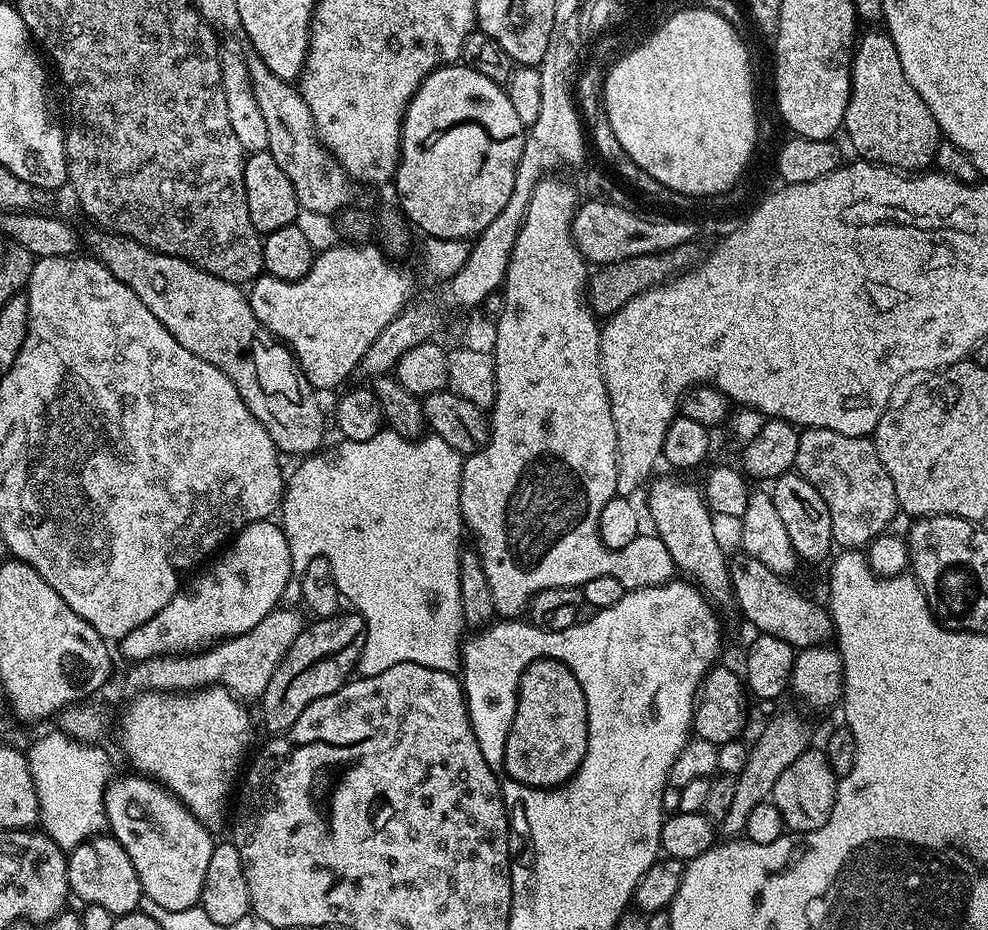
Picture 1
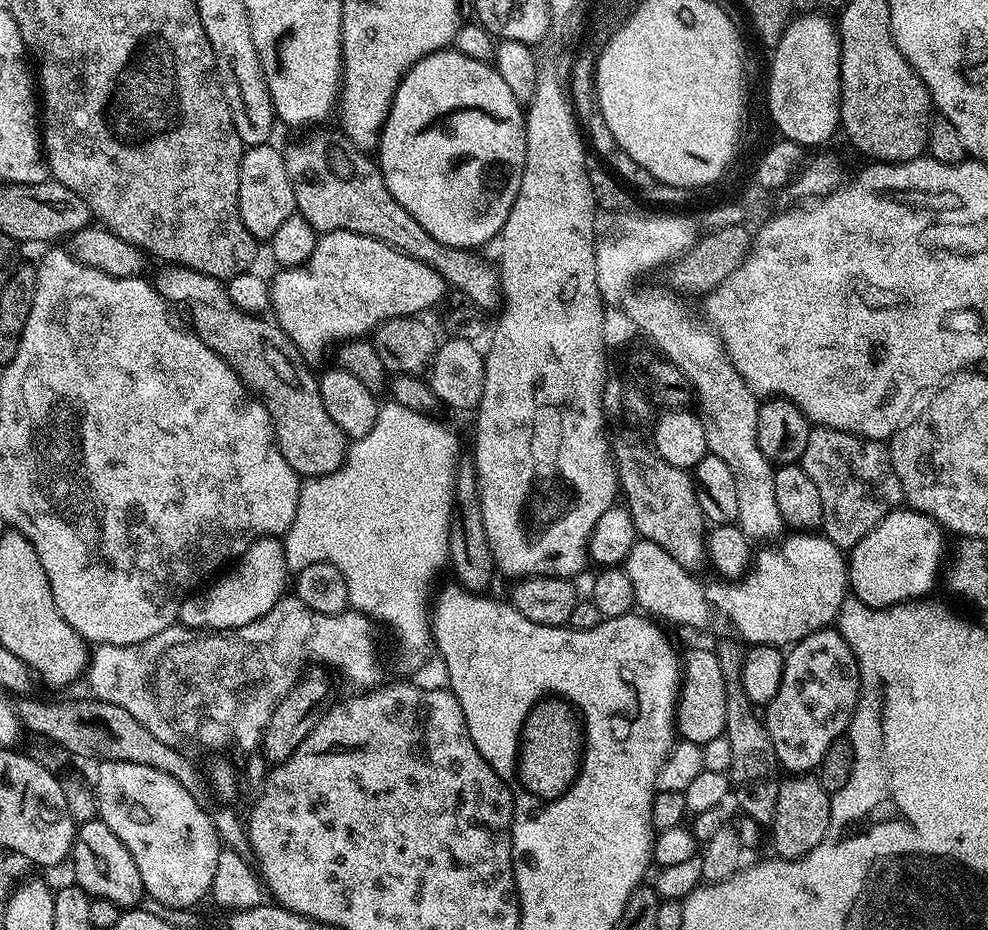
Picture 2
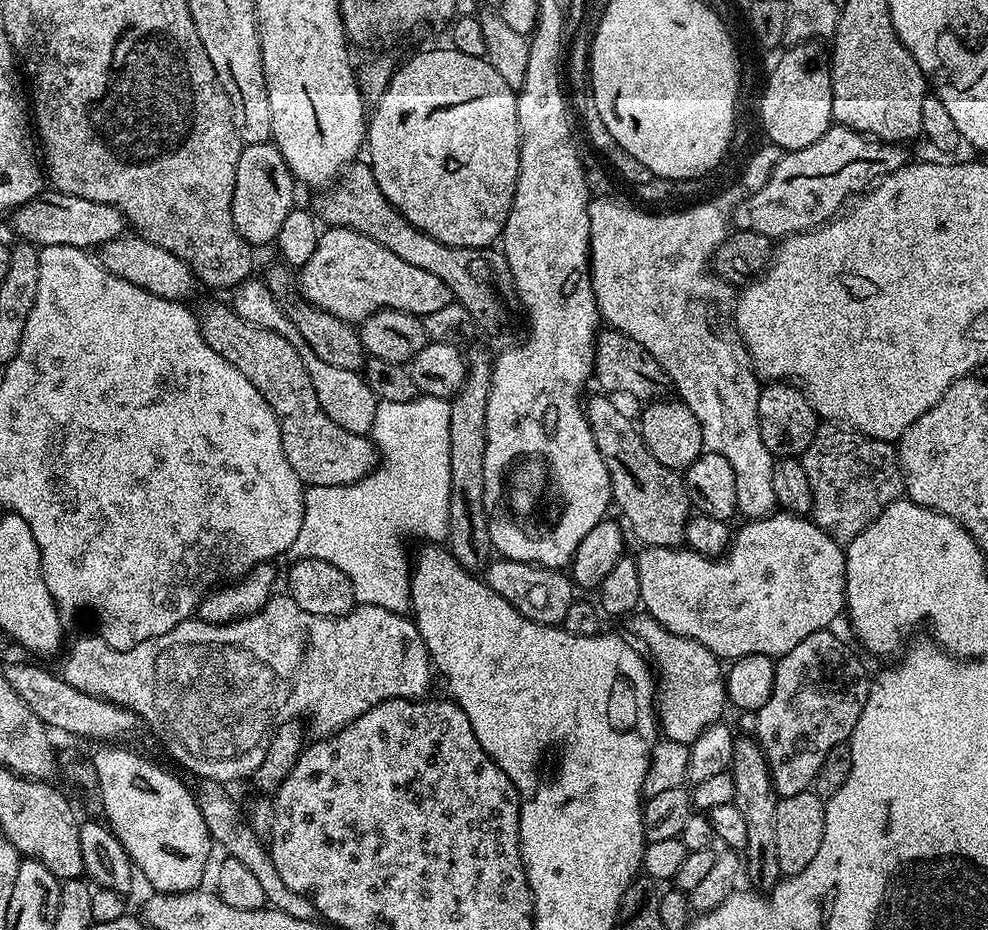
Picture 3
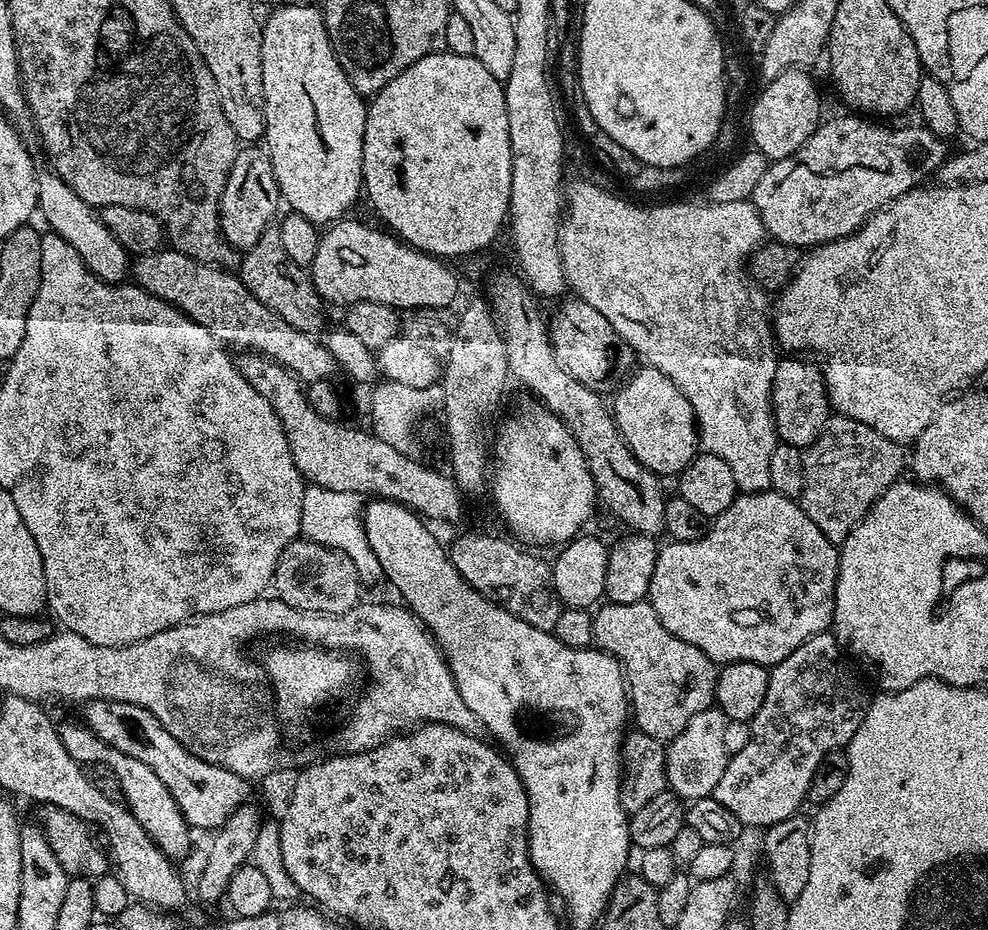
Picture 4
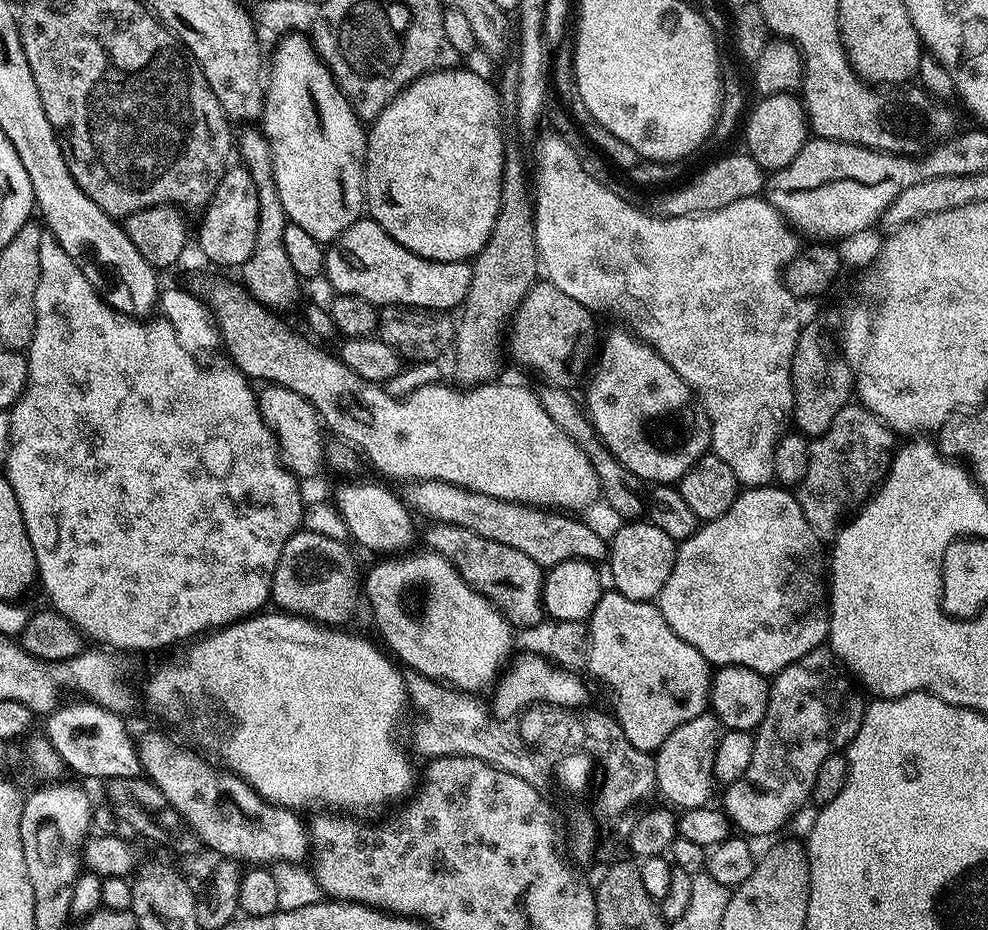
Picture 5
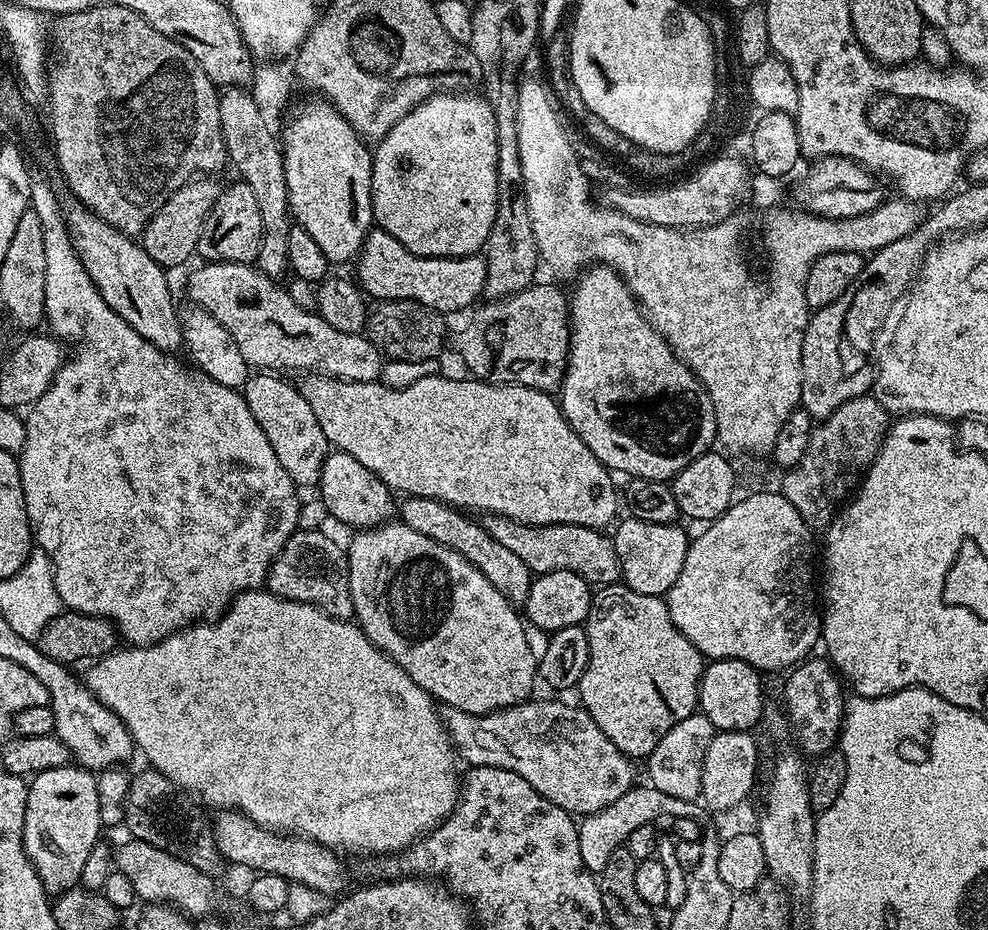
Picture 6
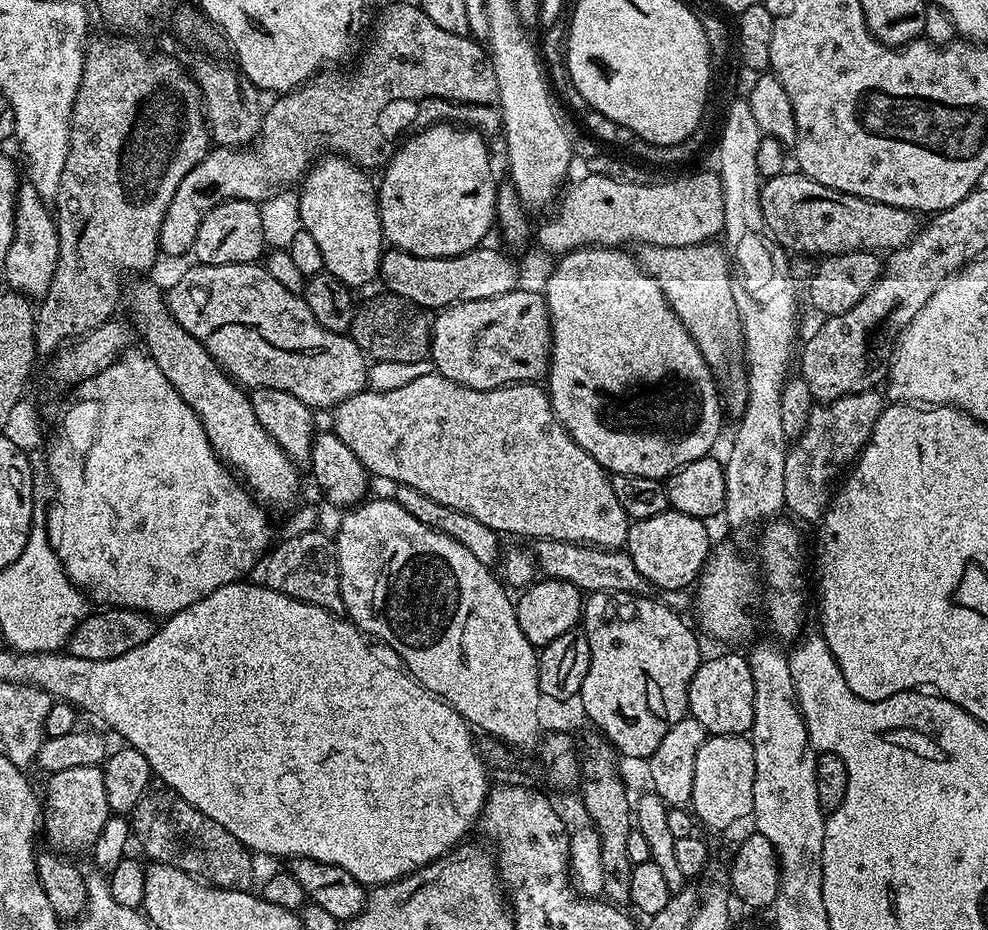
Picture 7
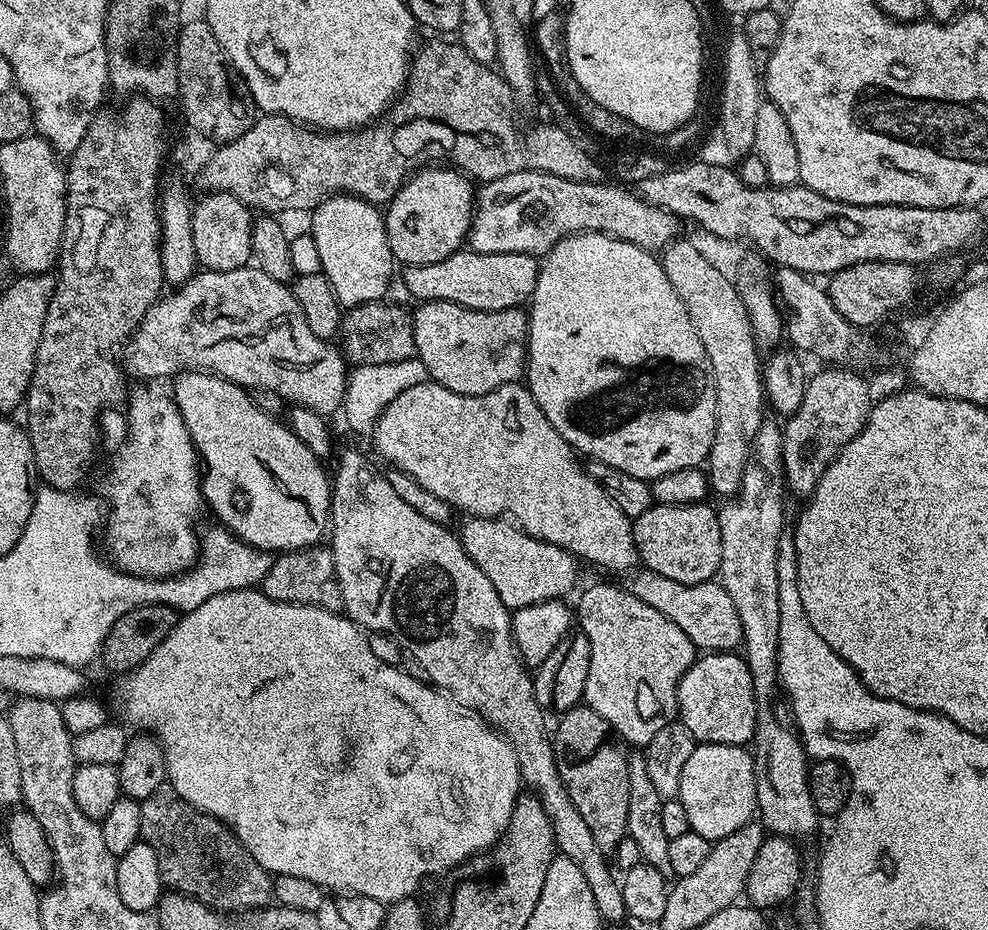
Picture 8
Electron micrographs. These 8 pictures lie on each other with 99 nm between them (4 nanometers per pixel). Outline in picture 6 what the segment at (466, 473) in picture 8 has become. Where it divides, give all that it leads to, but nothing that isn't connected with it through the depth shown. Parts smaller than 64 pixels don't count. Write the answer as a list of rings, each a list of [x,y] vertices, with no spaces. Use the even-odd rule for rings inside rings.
[[[308,374],[303,377],[304,384],[299,385],[299,390],[313,407],[329,445],[358,458],[393,493],[431,496],[457,510],[502,515],[538,527],[573,524],[604,530],[617,519],[618,488],[616,492],[612,485],[613,473],[594,458],[549,393],[521,384],[489,384],[477,378],[467,379],[455,380],[439,374],[420,378],[405,388],[389,388],[383,382],[350,382]]]

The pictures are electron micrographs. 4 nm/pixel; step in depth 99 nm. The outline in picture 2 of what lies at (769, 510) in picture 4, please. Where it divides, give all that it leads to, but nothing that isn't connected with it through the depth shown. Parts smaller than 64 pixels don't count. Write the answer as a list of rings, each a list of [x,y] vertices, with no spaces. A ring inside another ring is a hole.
[[[792,534],[789,540],[783,540],[775,546],[765,547],[768,549],[757,560],[755,557],[754,565],[743,582],[733,587],[735,590],[730,598],[730,618],[740,632],[739,637],[751,645],[789,647],[806,635],[829,627],[839,617],[840,608],[846,599],[848,562],[845,553],[834,546],[834,542],[830,542],[823,534]],[[637,539],[622,567],[630,582],[634,582],[637,605],[645,613],[653,617],[662,616],[666,620],[681,620],[684,624],[696,624],[703,618],[703,586],[692,577],[695,575],[689,569],[674,562],[674,558],[670,558],[670,554],[662,550],[662,546],[649,540]]]

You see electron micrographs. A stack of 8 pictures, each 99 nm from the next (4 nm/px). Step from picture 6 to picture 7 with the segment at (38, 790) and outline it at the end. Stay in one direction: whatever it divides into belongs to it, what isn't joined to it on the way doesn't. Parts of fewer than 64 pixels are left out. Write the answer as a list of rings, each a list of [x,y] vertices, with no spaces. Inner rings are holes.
[[[75,766],[68,770],[58,770],[51,773],[48,779],[48,800],[46,796],[46,811],[42,816],[42,832],[48,835],[48,840],[53,849],[60,854],[80,852],[91,849],[92,843],[102,834],[102,826],[106,826],[109,818],[108,803],[106,802],[106,782],[104,769],[100,766]]]

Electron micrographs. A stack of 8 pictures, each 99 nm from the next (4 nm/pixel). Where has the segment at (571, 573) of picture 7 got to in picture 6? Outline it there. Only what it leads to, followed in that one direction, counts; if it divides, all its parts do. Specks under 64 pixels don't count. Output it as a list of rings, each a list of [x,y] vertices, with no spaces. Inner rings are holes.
[[[492,513],[485,515],[482,523],[496,542],[518,555],[518,558],[525,562],[527,568],[535,575],[550,573],[554,570],[570,570],[593,586],[617,583],[621,577],[620,563],[611,537],[603,534],[599,529],[573,524],[551,524],[538,527],[514,522],[505,516]]]

